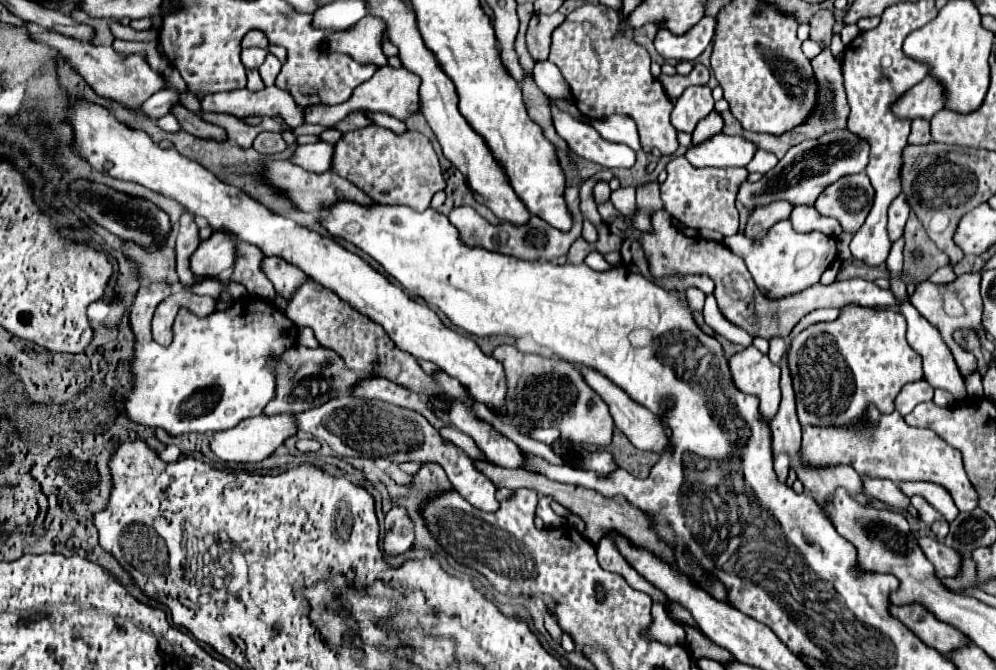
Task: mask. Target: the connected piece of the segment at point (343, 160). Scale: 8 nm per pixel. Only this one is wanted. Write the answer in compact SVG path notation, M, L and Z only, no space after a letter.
M368 125L358 129L358 137L352 137L350 131L344 133L334 145L332 171L352 181L376 203L406 205L416 211L428 209L434 193L444 189L444 175L432 143L422 133L410 129L398 135L384 127Z

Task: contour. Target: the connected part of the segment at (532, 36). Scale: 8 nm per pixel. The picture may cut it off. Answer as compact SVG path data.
M534 13L530 23L528 23L528 31L526 31L526 47L530 51L530 55L536 61L544 61L548 57L550 51L550 33L560 25L560 21L564 21L566 17L562 13L552 13L552 15L542 15L542 13Z

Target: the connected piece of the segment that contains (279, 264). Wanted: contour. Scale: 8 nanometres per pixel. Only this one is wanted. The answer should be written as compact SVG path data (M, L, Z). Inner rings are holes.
M264 257L262 271L274 283L276 293L280 293L286 299L290 299L290 295L294 293L296 287L300 287L308 281L308 277L300 269L296 269L282 257Z

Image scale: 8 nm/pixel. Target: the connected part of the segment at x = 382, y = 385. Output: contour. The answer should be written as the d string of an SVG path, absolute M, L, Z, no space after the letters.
M372 377L372 381L364 381L364 385L360 385L360 389L352 389L354 397L364 397L364 399L380 399L380 401L388 401L392 405L400 405L412 411L422 413L436 429L442 425L450 425L448 421L442 423L434 417L434 413L428 409L428 403L418 395L412 393L396 383L392 383L390 379L384 377Z

